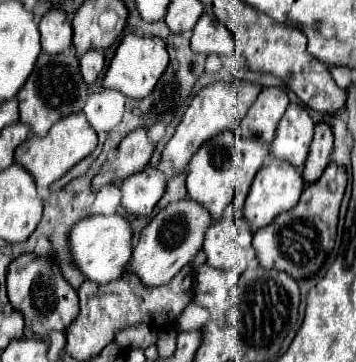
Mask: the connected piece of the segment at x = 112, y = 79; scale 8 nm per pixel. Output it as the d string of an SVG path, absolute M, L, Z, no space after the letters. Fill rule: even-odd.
M128 33L120 41L120 45L118 45L118 49L110 61L110 67L104 75L102 85L106 89L118 89L126 97L142 99L142 97L152 93L152 89L158 83L160 75L164 73L166 65L168 65L168 51L166 51L164 39L160 39L160 37L138 37L136 33Z

